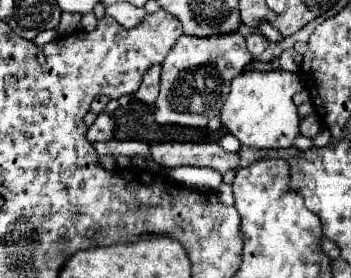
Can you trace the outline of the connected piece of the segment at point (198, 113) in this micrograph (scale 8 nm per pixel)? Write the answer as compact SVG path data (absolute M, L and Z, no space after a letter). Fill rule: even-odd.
M240 32L214 34L208 38L192 38L184 34L162 62L160 96L154 112L156 122L204 128L210 118L220 114L232 80L252 62L254 58L248 54L246 40Z

